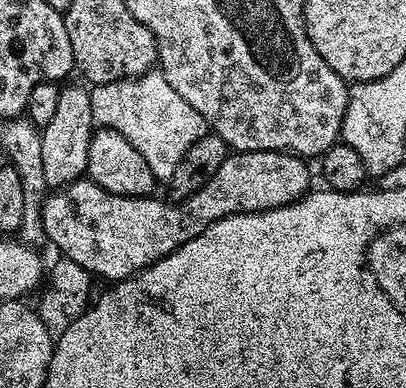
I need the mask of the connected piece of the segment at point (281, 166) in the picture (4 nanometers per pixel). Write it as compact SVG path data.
M232 151L221 162L217 174L197 190L189 198L172 202L166 198L155 200L149 196L122 196L109 194L101 186L97 186L89 178L74 180L64 188L52 191L43 203L43 235L48 241L59 247L58 255L77 262L92 277L99 276L106 282L128 280L138 272L143 272L151 264L161 258L173 254L185 242L193 242L197 234L205 234L209 226L213 226L221 218L236 216L238 212L267 212L271 208L280 208L292 204L306 196L311 184L311 172L307 169L308 161L302 156L294 156L291 152L236 152Z

